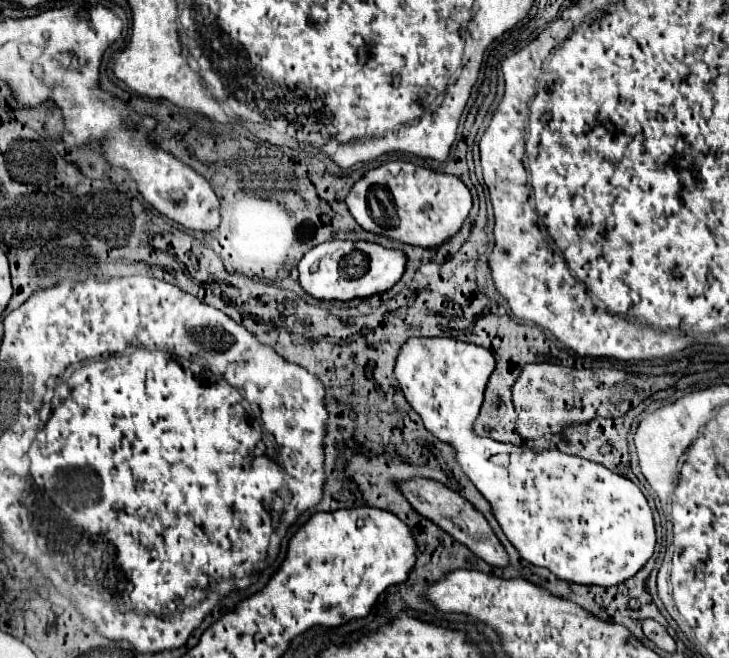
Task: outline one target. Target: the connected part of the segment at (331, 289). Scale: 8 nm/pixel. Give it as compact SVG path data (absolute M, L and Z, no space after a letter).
M329 240L309 250L299 262L299 280L307 294L321 300L367 298L389 290L405 272L407 256L401 250L385 248L375 242Z

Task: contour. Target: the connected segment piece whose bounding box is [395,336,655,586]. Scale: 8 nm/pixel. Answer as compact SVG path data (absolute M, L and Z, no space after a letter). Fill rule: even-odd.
M437 336L409 338L409 342L401 346L401 352L395 360L395 378L405 400L421 416L427 432L431 432L437 440L453 446L457 464L493 506L493 512L497 520L501 520L505 536L519 550L523 560L531 562L533 566L547 568L557 578L575 584L615 586L625 582L645 566L655 550L653 512L643 492L629 478L611 472L603 464L579 456L567 456L559 450L537 454L523 448L521 452L513 444L503 444L485 436L477 436L473 424L483 402L485 384L493 370L495 358L487 348Z

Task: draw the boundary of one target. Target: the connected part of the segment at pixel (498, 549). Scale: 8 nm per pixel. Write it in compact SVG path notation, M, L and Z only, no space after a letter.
M413 478L407 482L399 482L399 488L403 496L409 500L409 504L425 518L433 520L439 528L443 528L447 534L451 534L457 542L467 546L477 558L485 560L493 568L507 568L509 556L503 548L503 544L497 540L497 534L485 520L485 516L463 496L459 496L455 490L449 490L445 484L429 480L429 478Z

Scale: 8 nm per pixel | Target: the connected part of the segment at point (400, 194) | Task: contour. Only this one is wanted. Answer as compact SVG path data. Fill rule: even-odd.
M397 160L365 172L349 190L345 204L357 224L365 230L405 244L437 248L461 228L471 210L471 192L459 176Z

